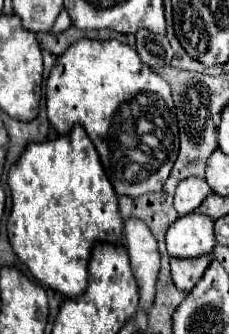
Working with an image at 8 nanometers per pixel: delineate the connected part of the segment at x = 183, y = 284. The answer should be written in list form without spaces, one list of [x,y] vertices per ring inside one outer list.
[[[195,257],[195,259],[171,259],[171,277],[177,289],[191,291],[193,285],[203,277],[205,269],[209,267],[209,257]]]

